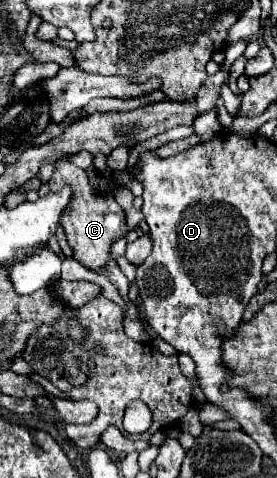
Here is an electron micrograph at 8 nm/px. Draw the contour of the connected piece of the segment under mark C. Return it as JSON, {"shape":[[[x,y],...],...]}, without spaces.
{"shape":[[[68,157],[54,163],[56,171],[50,179],[50,191],[60,191],[64,185],[72,187],[72,201],[62,213],[62,227],[68,243],[74,249],[74,259],[92,271],[100,271],[110,261],[110,245],[126,235],[126,215],[114,197],[100,197],[92,191],[84,169],[70,163]]]}

